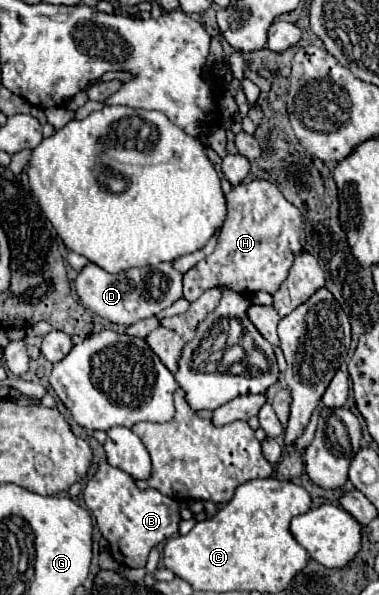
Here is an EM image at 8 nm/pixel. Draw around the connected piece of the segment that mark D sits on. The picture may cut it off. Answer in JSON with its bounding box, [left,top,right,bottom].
[76,263,182,325]

